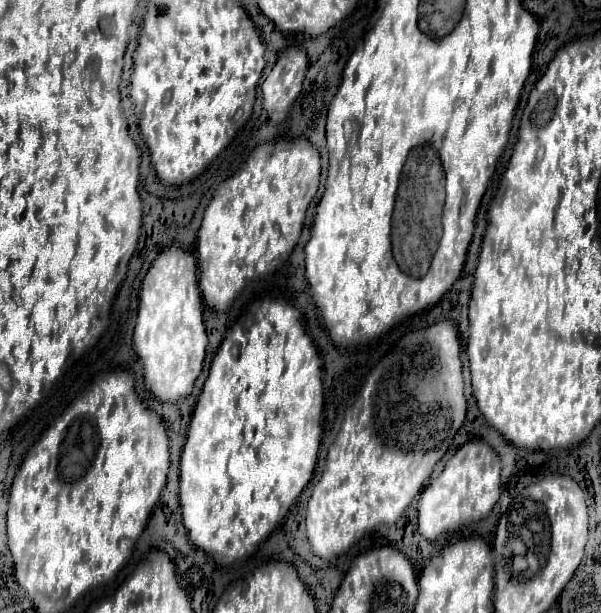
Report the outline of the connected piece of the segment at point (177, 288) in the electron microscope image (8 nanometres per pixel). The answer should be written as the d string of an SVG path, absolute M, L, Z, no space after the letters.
M170 245L148 267L140 291L134 349L144 365L146 389L150 389L162 401L180 401L188 397L202 371L206 343L208 337L202 319L196 257L190 249Z

